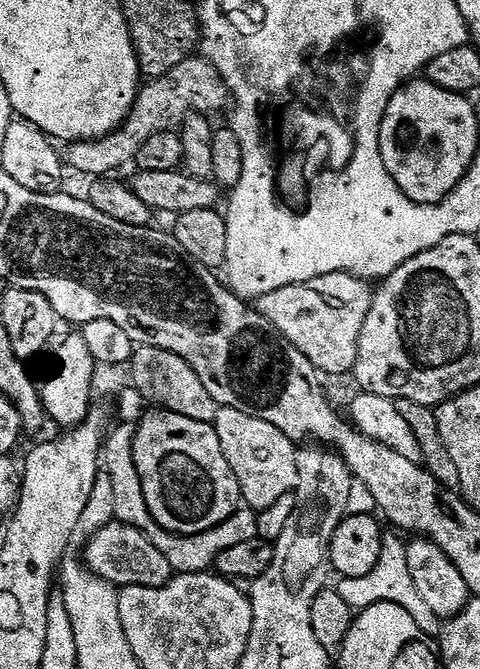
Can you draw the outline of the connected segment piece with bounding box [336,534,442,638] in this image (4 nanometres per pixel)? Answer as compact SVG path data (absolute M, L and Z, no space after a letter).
M396 534L385 535L378 566L374 566L374 570L370 570L370 574L362 578L341 579L336 586L337 592L354 610L363 610L378 602L390 602L402 606L402 610L409 612L418 622L418 626L422 626L426 635L439 637L442 621L440 617L434 615L430 606L426 606L426 602L422 602L422 597L418 595L418 590L414 586L414 578L410 578L410 566L406 562L408 545L403 539L399 540L401 539L399 535L396 535L397 537L392 535Z

